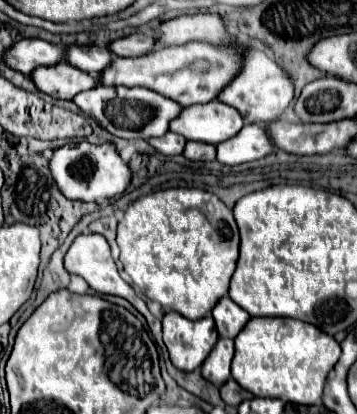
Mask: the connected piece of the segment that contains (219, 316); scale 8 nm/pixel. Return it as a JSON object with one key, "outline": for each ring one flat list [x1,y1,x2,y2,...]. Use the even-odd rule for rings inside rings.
{"outline":[[223,296,213,308,213,318,223,338,235,338,251,316,241,306,237,306,229,296]]}

